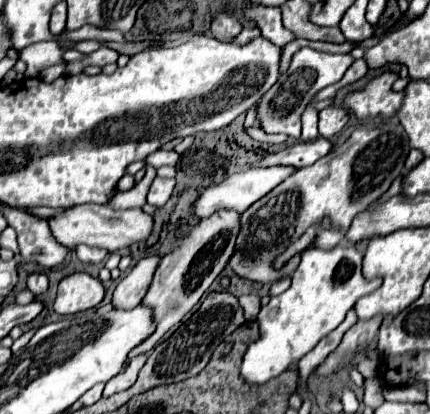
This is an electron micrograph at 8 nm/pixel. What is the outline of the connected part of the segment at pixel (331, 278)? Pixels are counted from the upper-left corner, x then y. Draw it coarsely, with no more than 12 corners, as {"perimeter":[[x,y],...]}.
{"perimeter":[[312,247],[258,315],[240,377],[264,385],[360,297],[364,249]]}

